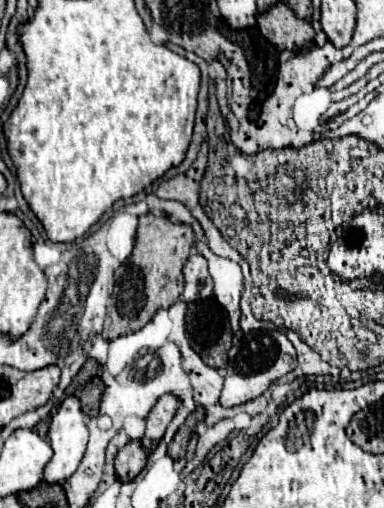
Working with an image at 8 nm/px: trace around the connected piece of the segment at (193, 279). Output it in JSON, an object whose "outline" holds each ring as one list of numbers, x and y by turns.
{"outline":[[195,253,187,259,187,263,183,265,183,275,185,275,183,297,187,303,209,299,213,295,213,281,207,271,207,261,201,255]]}

